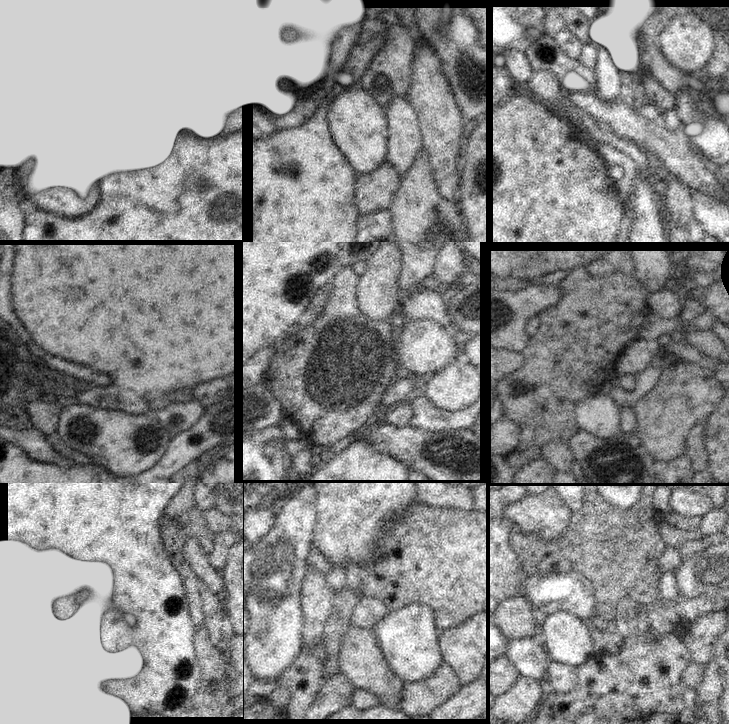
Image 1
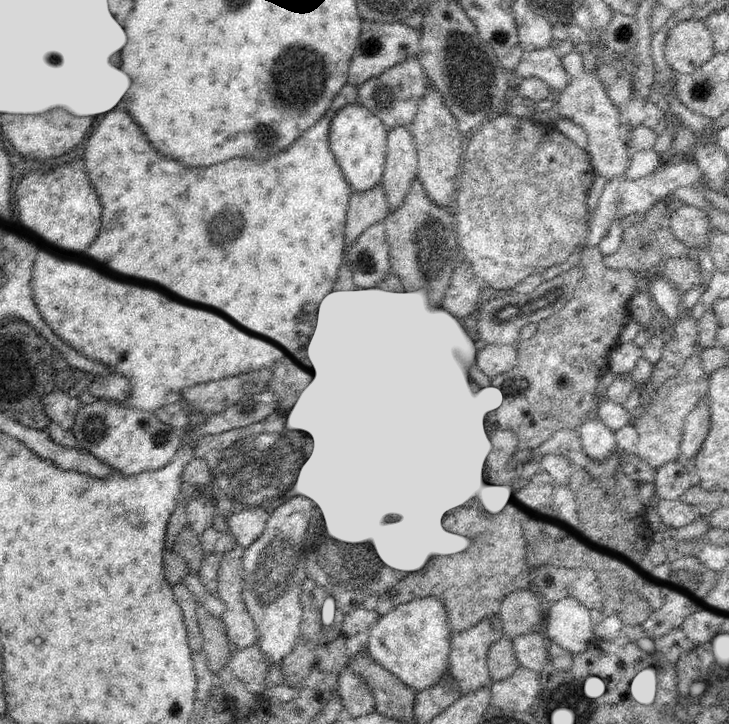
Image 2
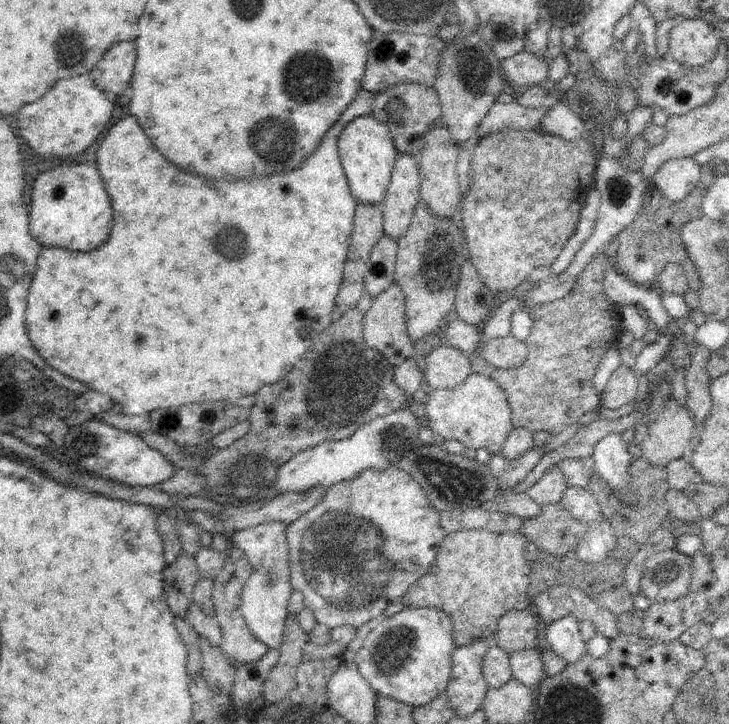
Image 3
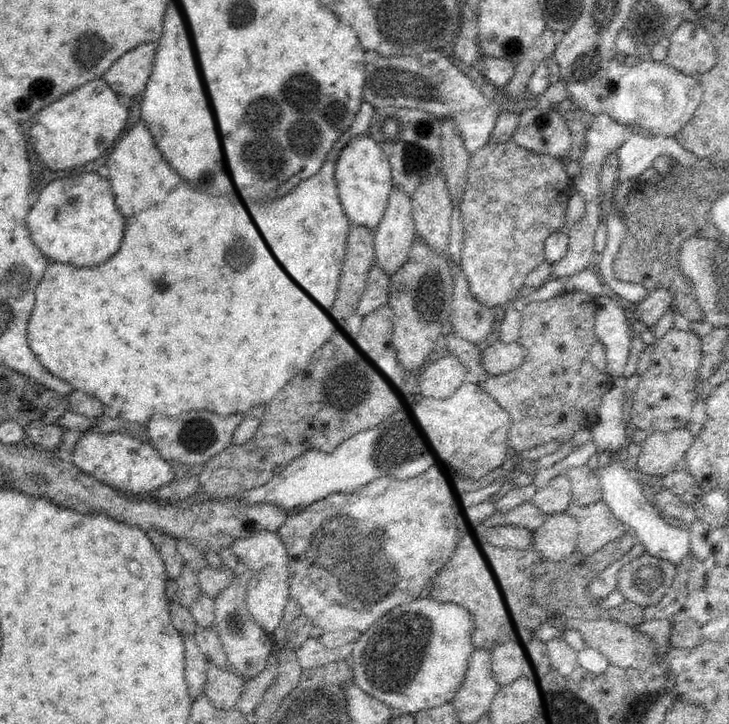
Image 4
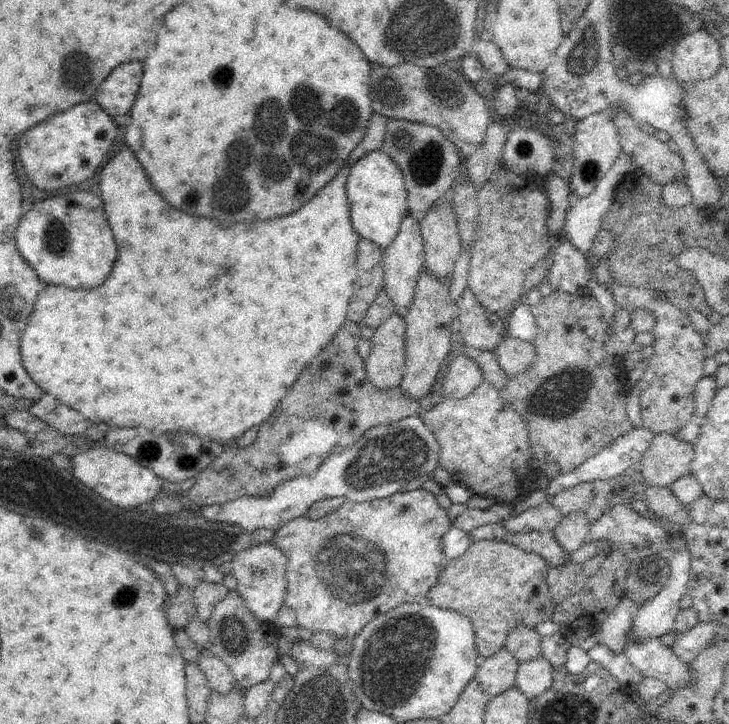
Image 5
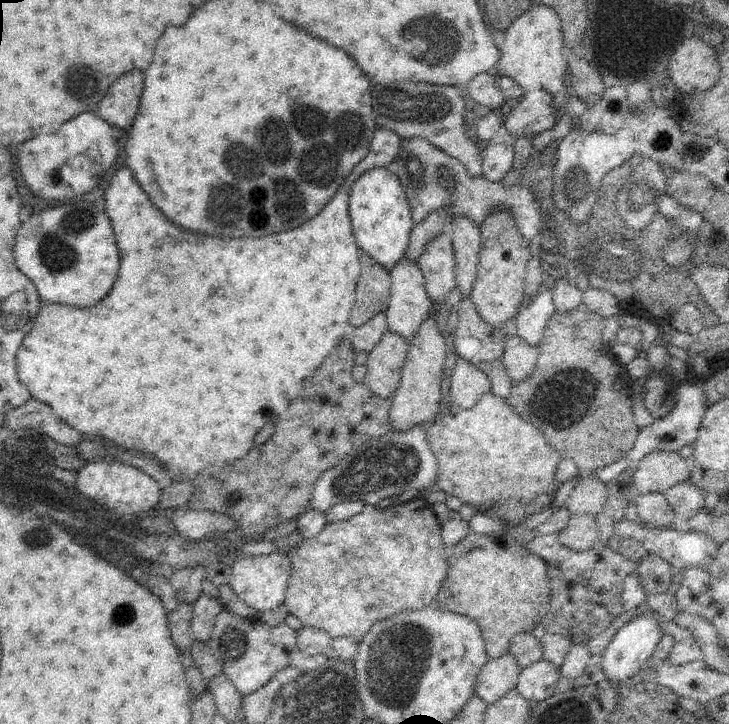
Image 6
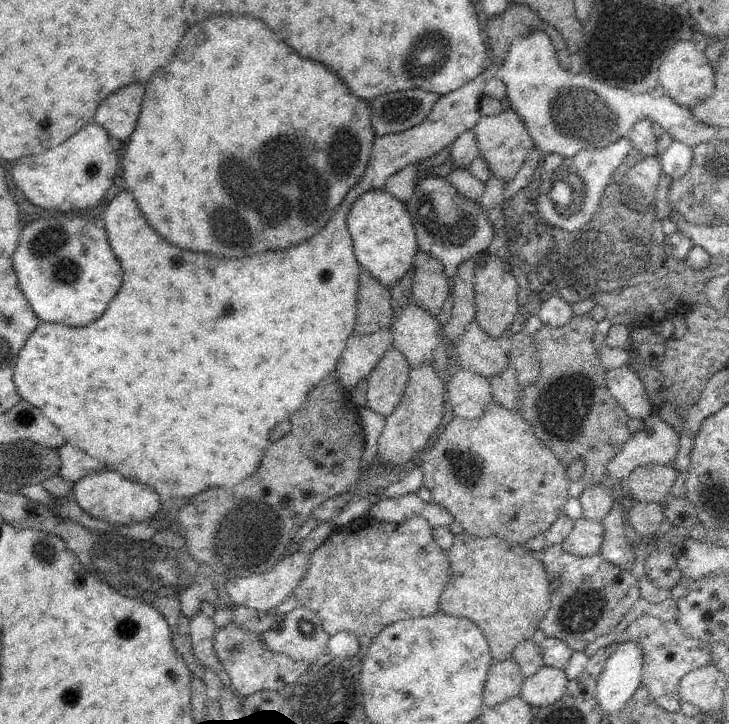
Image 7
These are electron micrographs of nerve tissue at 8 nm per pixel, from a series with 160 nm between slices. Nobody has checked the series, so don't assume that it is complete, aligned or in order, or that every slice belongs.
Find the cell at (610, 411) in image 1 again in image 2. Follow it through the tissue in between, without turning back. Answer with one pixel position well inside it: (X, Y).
(598, 443)

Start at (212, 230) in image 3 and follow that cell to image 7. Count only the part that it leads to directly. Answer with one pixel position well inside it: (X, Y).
(178, 387)

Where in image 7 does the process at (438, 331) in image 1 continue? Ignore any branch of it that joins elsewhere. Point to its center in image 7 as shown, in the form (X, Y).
(469, 394)

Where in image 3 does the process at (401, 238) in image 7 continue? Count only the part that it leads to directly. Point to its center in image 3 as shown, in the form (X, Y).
(366, 148)

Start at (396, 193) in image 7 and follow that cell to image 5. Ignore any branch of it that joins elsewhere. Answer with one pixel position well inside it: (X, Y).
(430, 164)

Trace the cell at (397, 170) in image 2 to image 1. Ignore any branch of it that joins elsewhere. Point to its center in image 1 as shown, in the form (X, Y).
(404, 140)

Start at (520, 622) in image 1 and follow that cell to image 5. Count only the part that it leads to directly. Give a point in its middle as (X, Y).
(524, 644)

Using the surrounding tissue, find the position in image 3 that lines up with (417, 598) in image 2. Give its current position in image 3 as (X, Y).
(412, 607)

